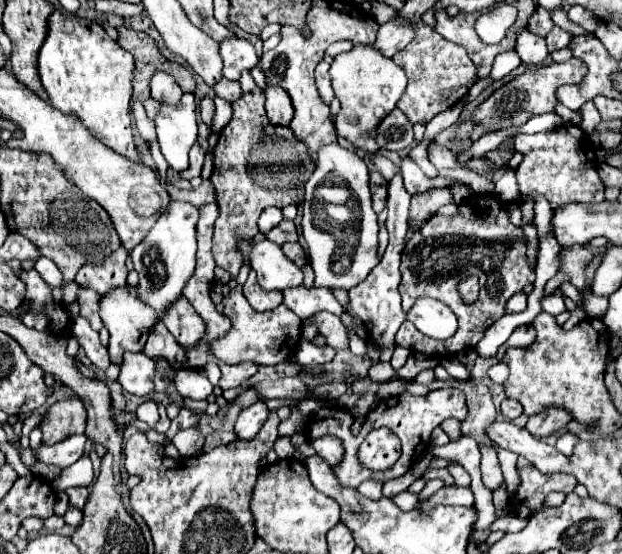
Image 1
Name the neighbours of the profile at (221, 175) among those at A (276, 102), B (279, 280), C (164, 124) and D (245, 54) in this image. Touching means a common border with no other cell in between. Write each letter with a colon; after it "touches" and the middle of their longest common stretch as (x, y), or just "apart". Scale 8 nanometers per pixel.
A: touches (266, 112)
B: touches (237, 246)
C: apart
D: touches (242, 72)

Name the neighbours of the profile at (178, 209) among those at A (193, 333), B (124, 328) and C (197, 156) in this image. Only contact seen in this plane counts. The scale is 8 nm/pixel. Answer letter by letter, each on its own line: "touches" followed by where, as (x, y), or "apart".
A: touches (169, 306)
B: touches (147, 303)
C: apart

